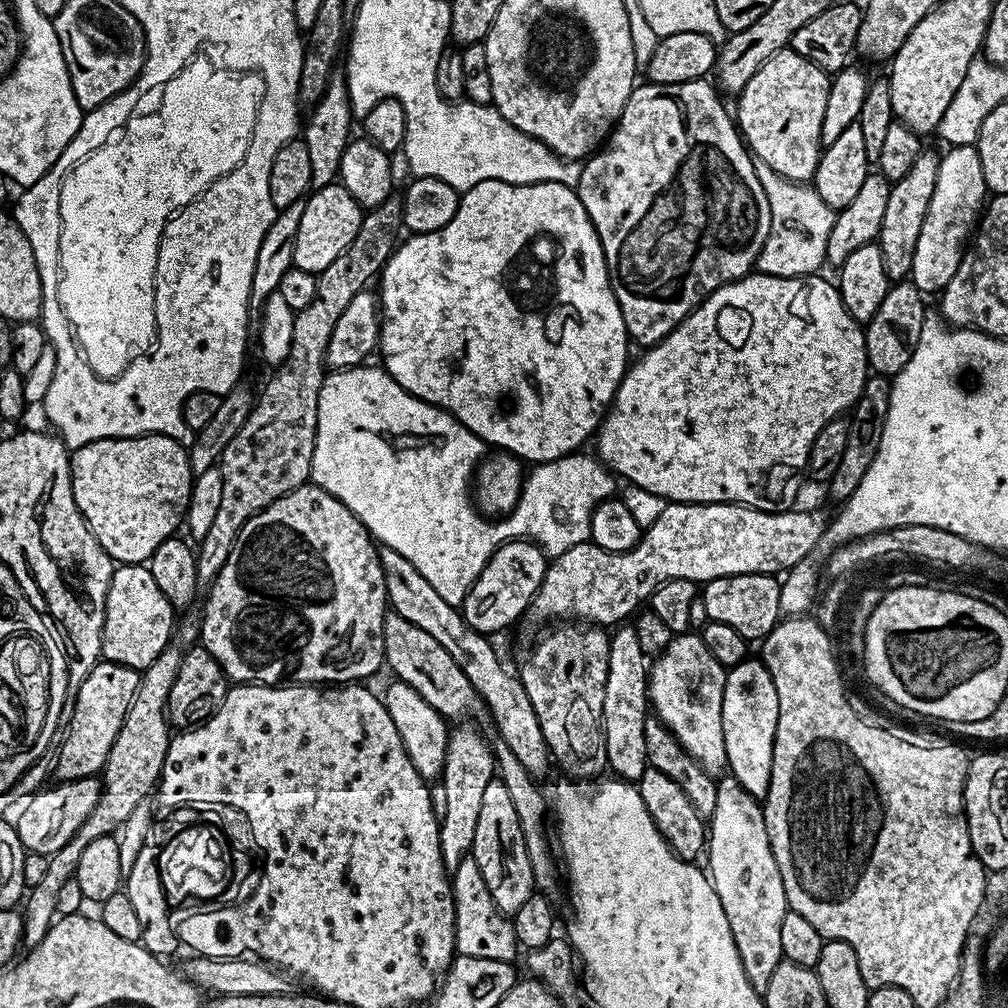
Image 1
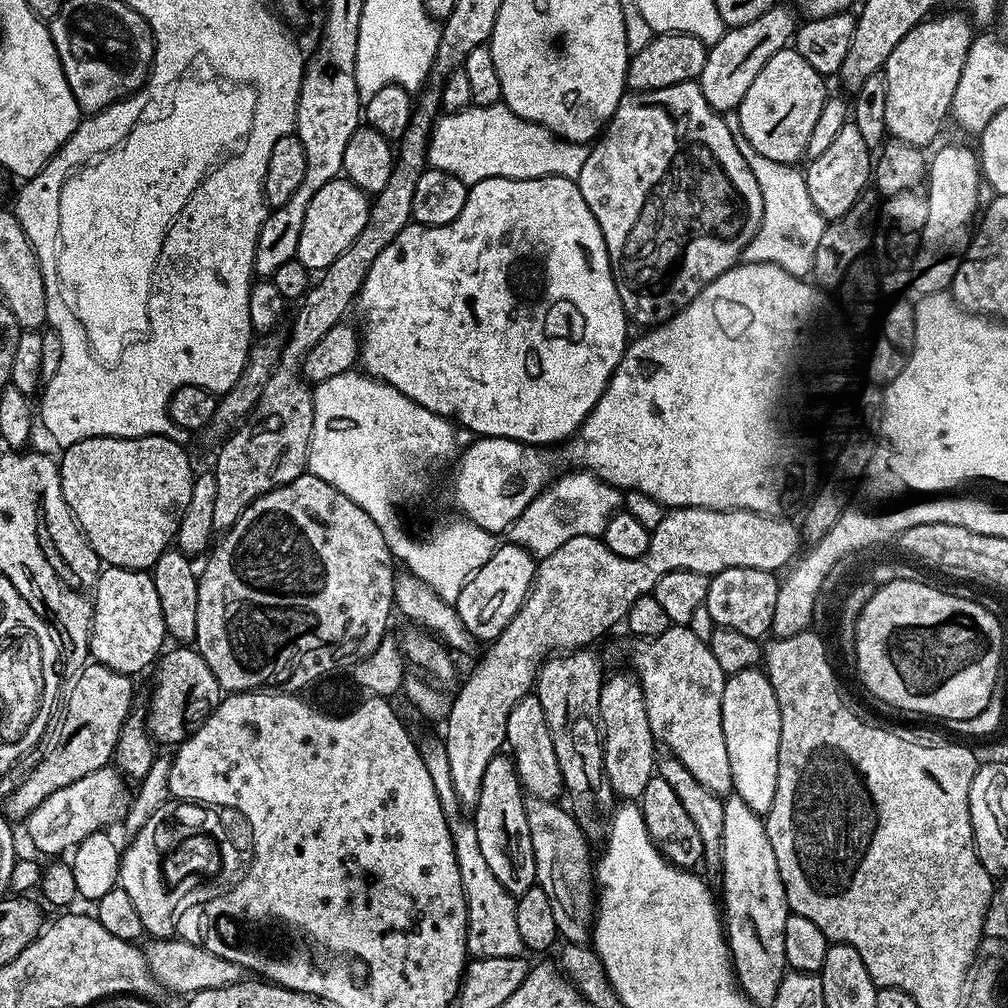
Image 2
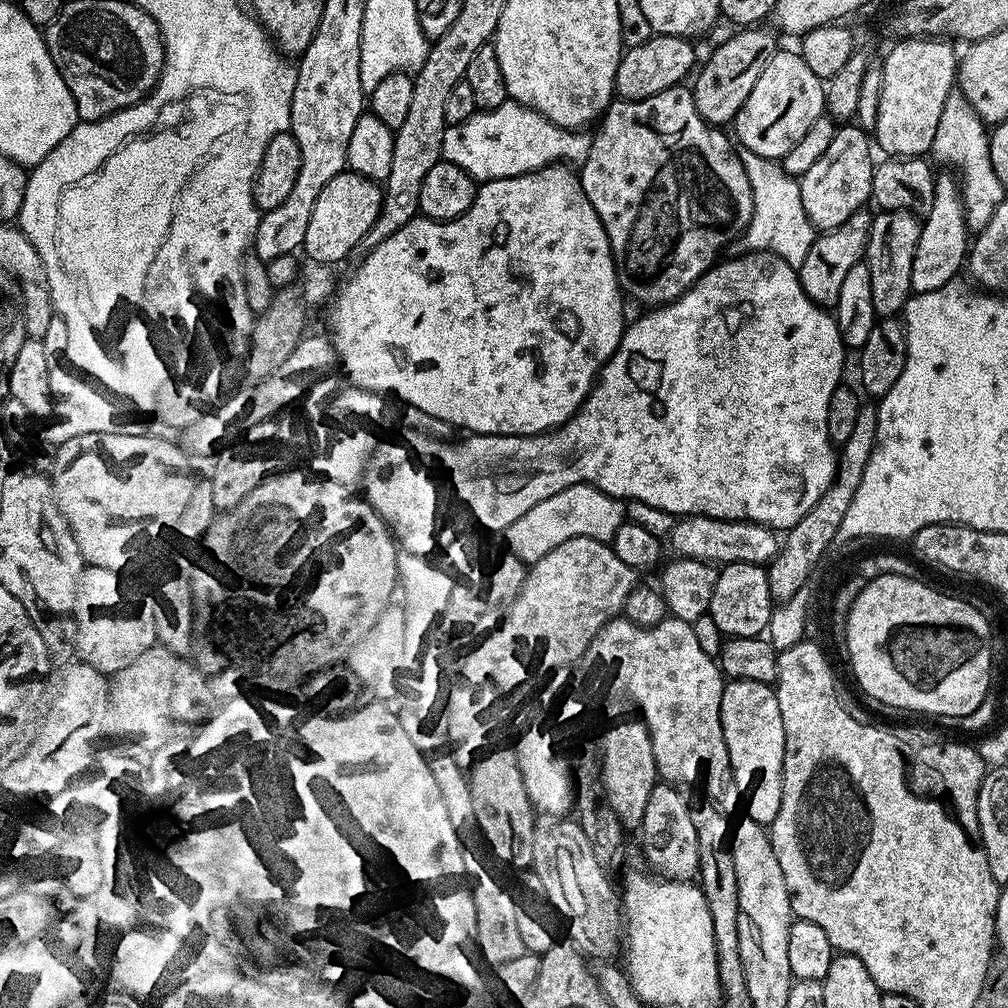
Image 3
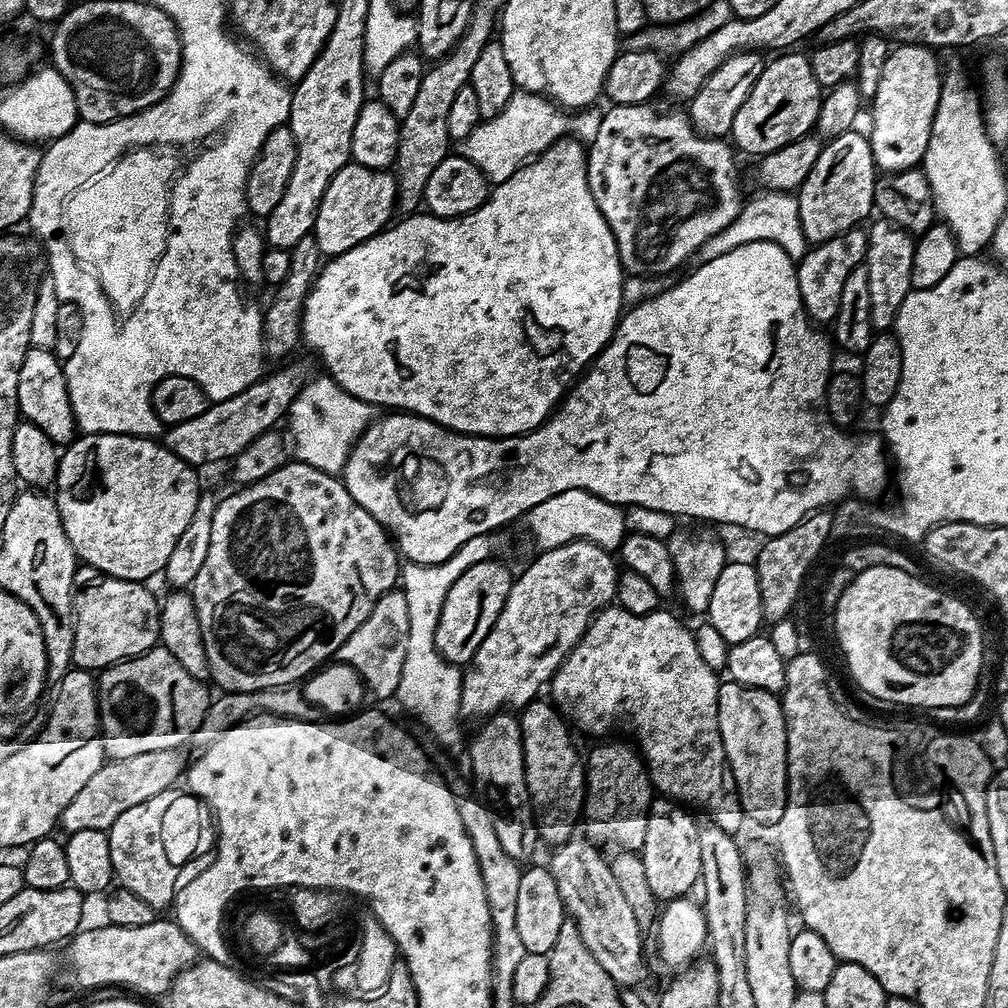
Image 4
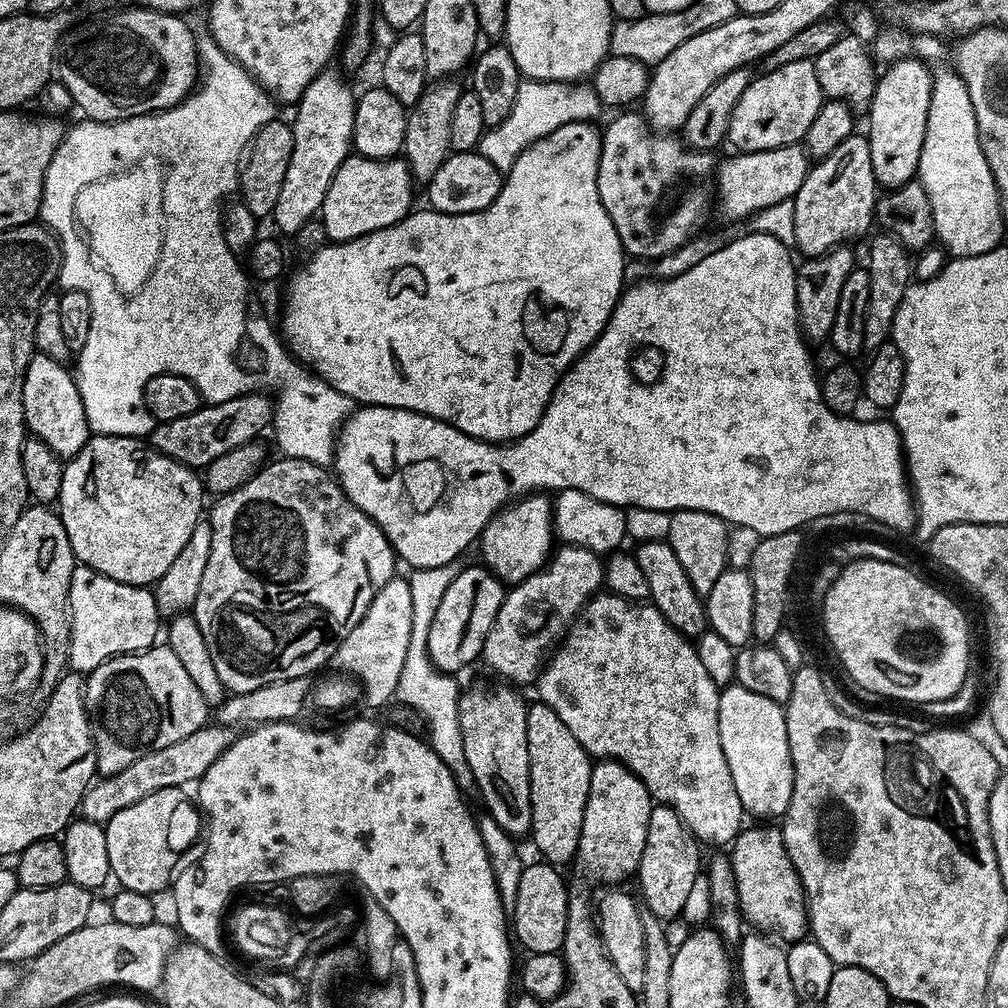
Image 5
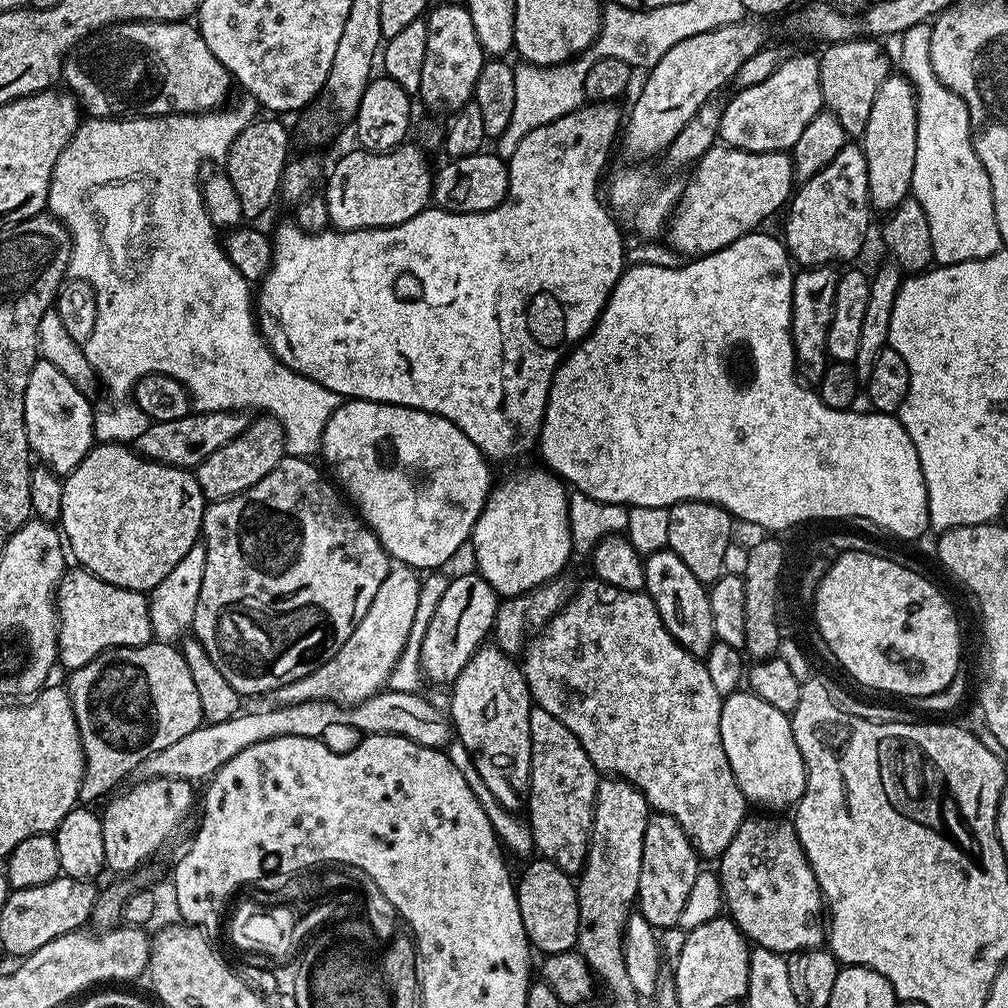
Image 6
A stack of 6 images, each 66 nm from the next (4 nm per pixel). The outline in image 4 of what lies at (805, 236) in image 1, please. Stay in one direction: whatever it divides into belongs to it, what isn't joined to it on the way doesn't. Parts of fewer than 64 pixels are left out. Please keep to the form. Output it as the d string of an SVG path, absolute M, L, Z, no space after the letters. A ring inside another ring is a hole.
M760 190L757 196L743 201L738 218L726 226L718 234L706 238L702 246L696 251L696 264L705 264L721 254L730 254L730 250L738 250L738 246L746 246L746 242L774 242L790 254L790 258L799 262L808 251L808 239L802 234L802 218L798 214L798 202L792 192L774 192Z

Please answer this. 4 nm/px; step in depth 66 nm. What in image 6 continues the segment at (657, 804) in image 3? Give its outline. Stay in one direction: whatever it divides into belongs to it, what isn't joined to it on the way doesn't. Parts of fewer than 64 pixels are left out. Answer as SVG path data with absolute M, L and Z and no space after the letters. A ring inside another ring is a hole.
M656 812L649 815L646 834L642 838L642 874L638 878L636 895L639 915L644 916L646 922L657 930L677 927L701 869L697 850L686 830L682 830L682 826L678 826L678 822L666 814Z

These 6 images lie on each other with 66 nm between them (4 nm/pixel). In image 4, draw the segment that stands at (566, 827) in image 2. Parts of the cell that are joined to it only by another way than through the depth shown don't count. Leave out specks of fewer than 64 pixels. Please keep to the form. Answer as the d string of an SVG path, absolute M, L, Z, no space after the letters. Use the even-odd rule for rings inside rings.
M587 838L567 840L565 844L555 845L551 852L546 867L554 878L554 886L558 886L565 913L571 923L578 926L582 942L586 942L586 950L594 954L602 970L606 970L621 989L636 988L644 976L645 937L611 873L605 854L603 856L600 853L603 851Z

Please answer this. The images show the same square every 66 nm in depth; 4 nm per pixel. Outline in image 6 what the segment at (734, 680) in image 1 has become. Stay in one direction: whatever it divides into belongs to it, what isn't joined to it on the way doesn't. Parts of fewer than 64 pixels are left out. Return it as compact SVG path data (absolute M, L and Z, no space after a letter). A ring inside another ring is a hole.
M737 690L732 695L723 697L720 705L720 733L722 750L726 750L730 770L734 770L734 778L749 805L761 804L764 807L761 809L764 810L784 810L780 808L791 809L799 802L806 790L808 771L798 750L798 742L794 742L794 730L789 713L774 710L770 702L762 702L762 698L758 698L753 692Z

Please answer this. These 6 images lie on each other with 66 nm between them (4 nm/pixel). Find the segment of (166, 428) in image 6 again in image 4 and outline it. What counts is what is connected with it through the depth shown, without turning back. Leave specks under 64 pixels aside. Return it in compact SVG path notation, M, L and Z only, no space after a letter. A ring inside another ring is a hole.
M292 364L289 368L282 369L281 372L270 372L261 375L259 382L242 390L242 394L234 394L234 398L209 403L207 410L200 413L198 417L171 425L162 436L164 447L193 466L216 464L219 460L231 461L239 452L246 450L246 446L250 446L250 442L257 440L263 432L273 431L277 427L276 423L279 420L281 423L287 417L290 409L295 405L298 394L310 379L310 373L300 364Z

